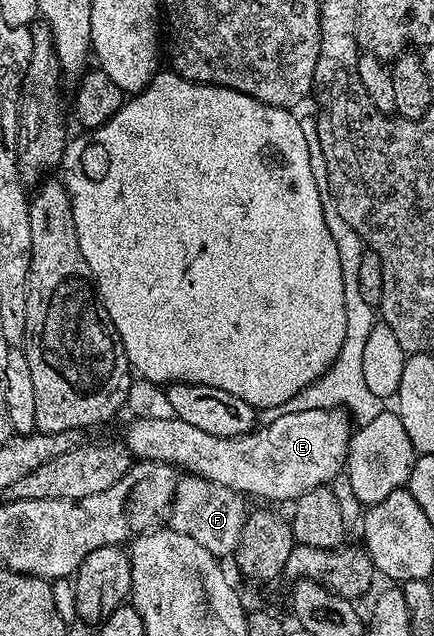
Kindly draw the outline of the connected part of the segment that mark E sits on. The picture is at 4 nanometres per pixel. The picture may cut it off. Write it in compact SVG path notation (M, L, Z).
M343 408L286 412L263 428L234 438L210 436L210 432L202 432L177 417L170 420L132 418L129 423L122 441L133 459L165 462L173 468L182 466L189 475L217 482L245 496L269 498L272 504L291 503L314 488L328 486L331 478L339 474L341 477L354 433L353 419Z

